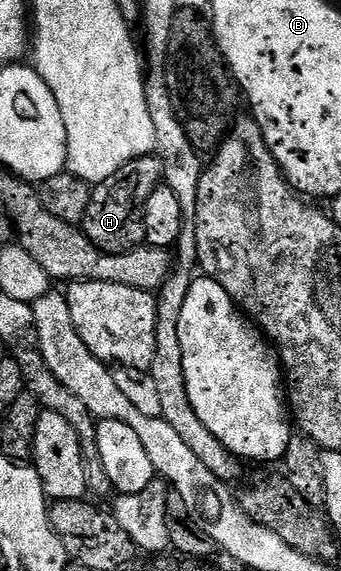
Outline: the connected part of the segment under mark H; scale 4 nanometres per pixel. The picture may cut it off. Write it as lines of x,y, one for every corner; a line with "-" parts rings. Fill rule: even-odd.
150,154
127,162
111,178
107,178
102,184
96,185
93,188
93,197
83,221
83,230
87,234
87,238
91,238
91,242
95,242
95,246
99,246
99,250
107,254
127,254
131,250
142,247
145,244
147,200
151,198
151,194
155,194
157,188
162,187
164,179
165,167
160,155

